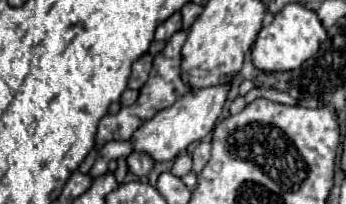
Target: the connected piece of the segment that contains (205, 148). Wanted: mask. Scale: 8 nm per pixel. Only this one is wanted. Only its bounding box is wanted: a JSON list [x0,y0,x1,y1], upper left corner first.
[192,140,210,174]

